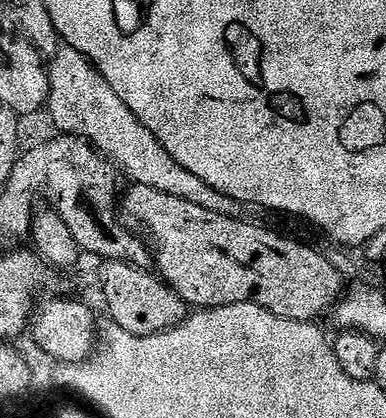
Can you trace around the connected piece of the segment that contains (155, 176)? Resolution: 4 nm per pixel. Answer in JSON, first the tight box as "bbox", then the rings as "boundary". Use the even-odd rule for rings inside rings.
{"bbox":[45,47,233,216],"boundary":[[[60,47],[59,53],[50,57],[47,77],[51,92],[47,96],[45,108],[51,111],[56,133],[79,136],[86,140],[103,153],[116,169],[121,170],[126,179],[128,176],[128,181],[141,186],[153,186],[153,190],[161,190],[161,194],[185,198],[185,202],[205,206],[205,210],[213,210],[222,216],[232,215],[233,201],[213,190],[213,186],[201,182],[197,174],[189,174],[181,162],[174,160],[169,150],[161,146],[159,139],[131,113],[125,102],[113,94],[113,88],[109,82],[105,82],[103,75],[77,50]]]}

